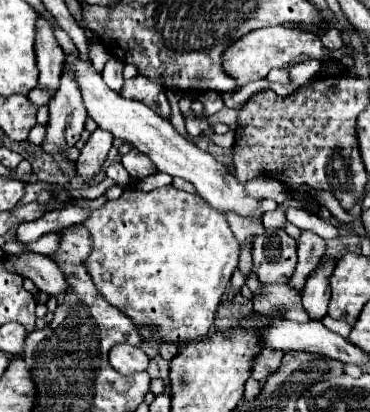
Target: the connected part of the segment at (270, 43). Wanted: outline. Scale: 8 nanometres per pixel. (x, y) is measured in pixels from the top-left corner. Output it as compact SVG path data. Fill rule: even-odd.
M276 25L276 27L250 31L248 35L238 39L236 43L232 43L222 55L222 65L224 65L224 71L238 81L238 89L240 89L248 81L264 79L274 67L286 67L290 61L294 61L298 57L304 57L304 55L310 57L310 59L330 57L340 60L343 55L350 55L353 58L353 50L350 47L343 46L339 50L330 51L322 45L320 37L312 31L304 31L304 29L298 29L298 27Z

